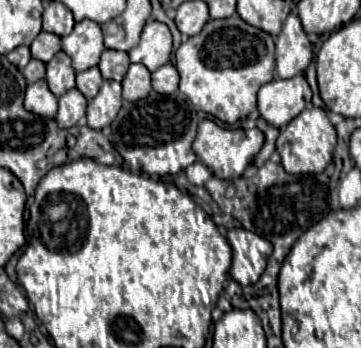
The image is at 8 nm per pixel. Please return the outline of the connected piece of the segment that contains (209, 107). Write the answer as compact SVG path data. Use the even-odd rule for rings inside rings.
M240 16L210 20L200 34L188 38L176 52L180 92L202 112L234 124L256 110L256 94L274 78L274 38L246 24Z

